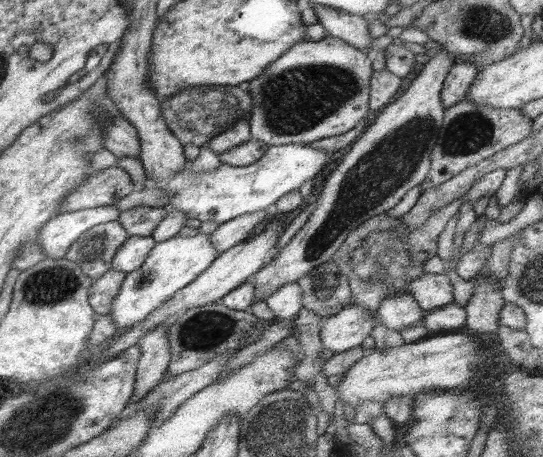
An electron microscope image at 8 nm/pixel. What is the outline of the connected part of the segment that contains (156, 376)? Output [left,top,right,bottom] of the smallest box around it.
[131,321,172,404]

